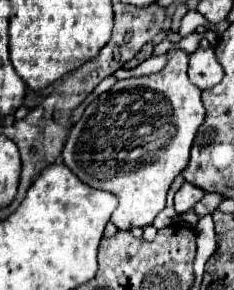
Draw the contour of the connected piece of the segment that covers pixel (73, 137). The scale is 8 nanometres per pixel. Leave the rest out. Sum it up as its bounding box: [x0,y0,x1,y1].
[62,48,204,230]

